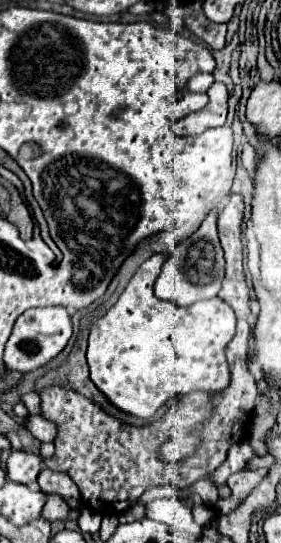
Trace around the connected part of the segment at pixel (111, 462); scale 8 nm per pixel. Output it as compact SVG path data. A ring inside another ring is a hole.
M230 195L230 203L222 209L218 217L218 231L220 231L220 243L224 247L226 255L226 275L222 281L222 289L218 297L226 301L236 317L238 327L236 335L230 341L226 349L232 381L230 387L224 389L220 395L206 395L206 393L190 393L196 395L196 401L204 401L208 405L214 401L216 413L206 413L204 423L204 435L198 451L180 463L164 463L160 461L158 447L162 441L166 441L166 433L158 429L156 425L146 427L132 427L124 425L118 419L106 415L98 405L94 405L90 399L82 397L80 393L66 391L64 387L48 387L40 393L42 399L42 417L50 421L58 421L58 435L56 435L56 453L44 461L44 465L50 471L62 471L70 475L70 479L78 485L82 499L88 503L90 509L100 511L104 507L106 511L120 511L136 505L142 497L142 493L152 485L174 485L178 489L186 489L188 485L196 483L200 477L210 475L216 471L216 467L222 465L222 461L228 455L228 449L232 443L242 443L248 433L248 421L254 411L254 403L258 397L256 379L248 371L246 359L246 343L250 337L250 293L248 285L244 281L244 255L242 255L242 217L244 217L244 197L242 195Z

